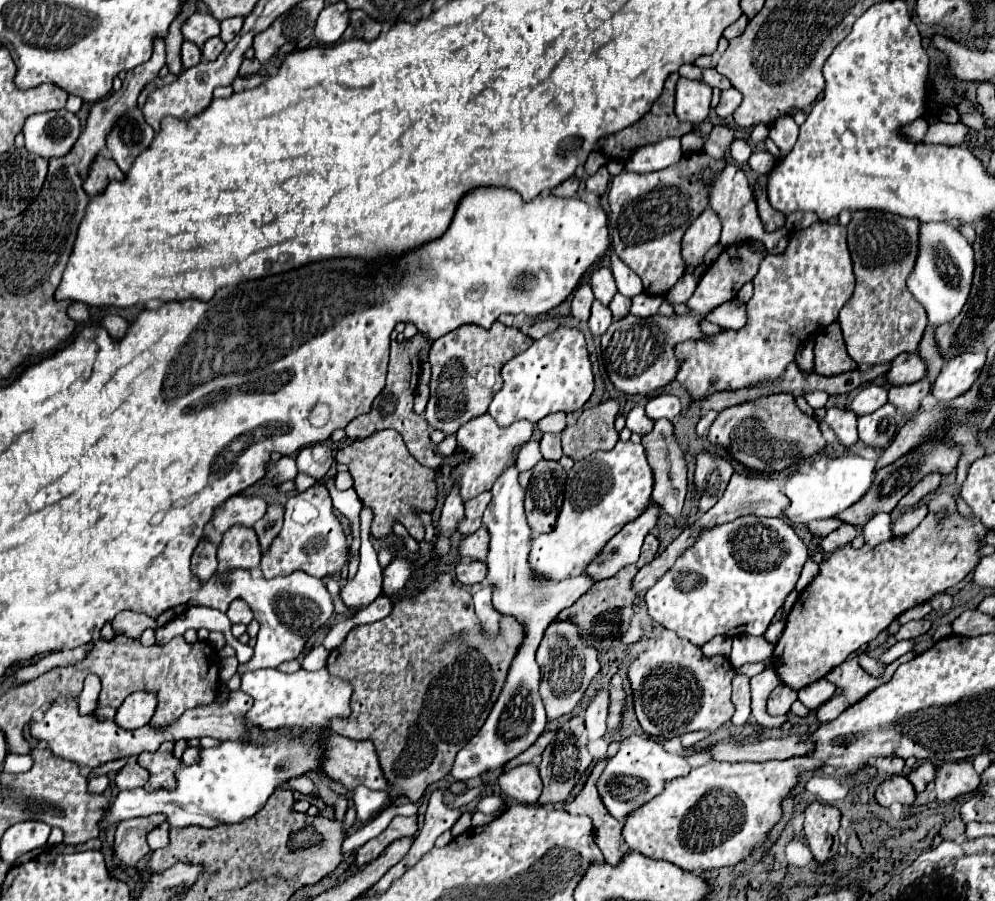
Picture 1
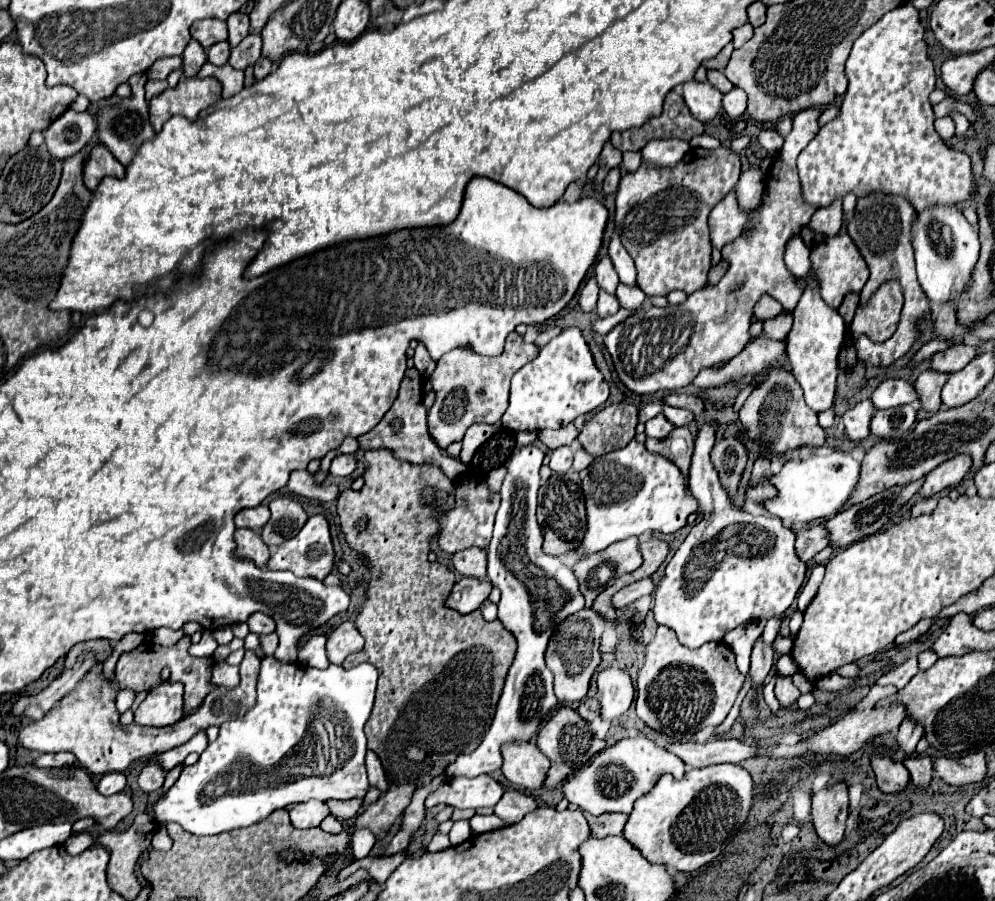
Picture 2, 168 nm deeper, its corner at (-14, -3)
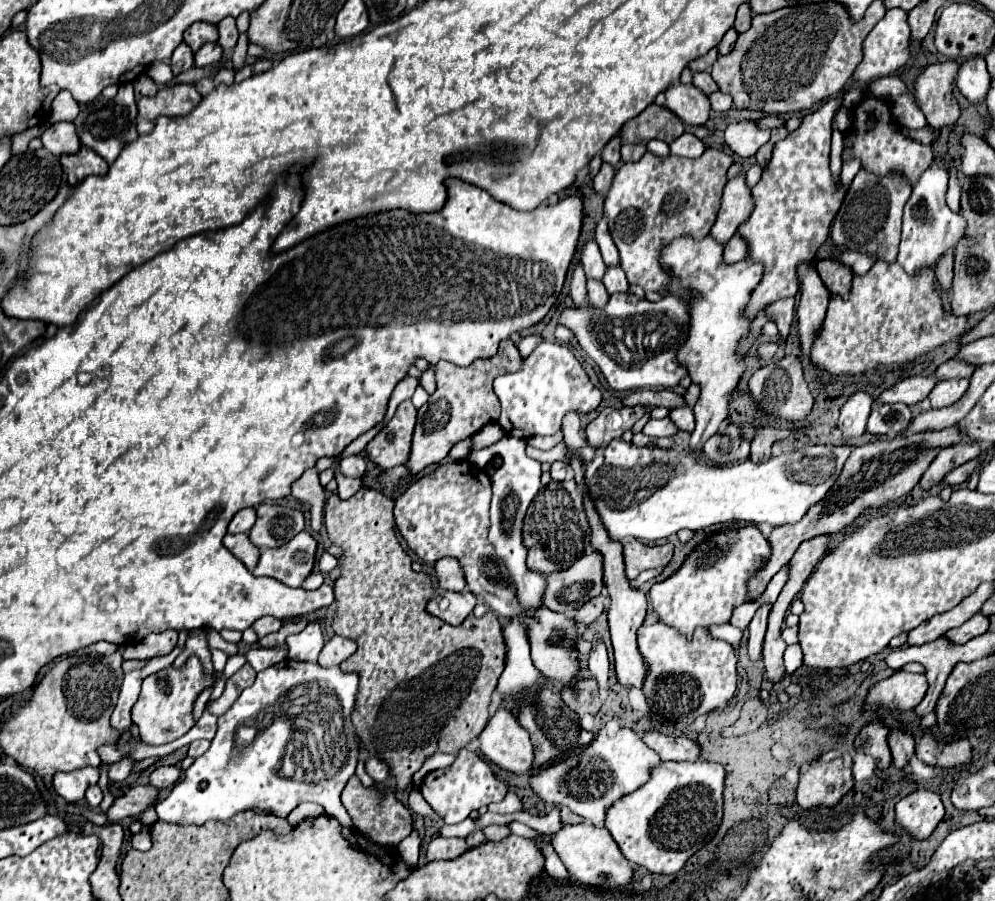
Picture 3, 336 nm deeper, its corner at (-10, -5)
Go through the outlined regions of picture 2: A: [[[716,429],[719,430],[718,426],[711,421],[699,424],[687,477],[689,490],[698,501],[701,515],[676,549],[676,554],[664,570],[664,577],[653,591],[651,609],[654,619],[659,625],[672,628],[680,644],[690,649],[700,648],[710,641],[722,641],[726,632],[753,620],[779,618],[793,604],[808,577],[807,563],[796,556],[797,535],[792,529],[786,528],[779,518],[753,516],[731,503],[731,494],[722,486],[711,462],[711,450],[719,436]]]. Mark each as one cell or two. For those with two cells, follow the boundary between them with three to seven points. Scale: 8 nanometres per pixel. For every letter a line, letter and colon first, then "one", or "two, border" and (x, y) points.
A: one

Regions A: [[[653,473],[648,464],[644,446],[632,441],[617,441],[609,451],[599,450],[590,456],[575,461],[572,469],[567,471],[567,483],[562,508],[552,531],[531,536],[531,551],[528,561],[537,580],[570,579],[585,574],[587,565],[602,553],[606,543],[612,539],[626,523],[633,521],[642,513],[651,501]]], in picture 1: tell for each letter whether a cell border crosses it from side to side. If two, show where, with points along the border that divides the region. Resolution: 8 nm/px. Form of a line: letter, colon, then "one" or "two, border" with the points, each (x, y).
A: one

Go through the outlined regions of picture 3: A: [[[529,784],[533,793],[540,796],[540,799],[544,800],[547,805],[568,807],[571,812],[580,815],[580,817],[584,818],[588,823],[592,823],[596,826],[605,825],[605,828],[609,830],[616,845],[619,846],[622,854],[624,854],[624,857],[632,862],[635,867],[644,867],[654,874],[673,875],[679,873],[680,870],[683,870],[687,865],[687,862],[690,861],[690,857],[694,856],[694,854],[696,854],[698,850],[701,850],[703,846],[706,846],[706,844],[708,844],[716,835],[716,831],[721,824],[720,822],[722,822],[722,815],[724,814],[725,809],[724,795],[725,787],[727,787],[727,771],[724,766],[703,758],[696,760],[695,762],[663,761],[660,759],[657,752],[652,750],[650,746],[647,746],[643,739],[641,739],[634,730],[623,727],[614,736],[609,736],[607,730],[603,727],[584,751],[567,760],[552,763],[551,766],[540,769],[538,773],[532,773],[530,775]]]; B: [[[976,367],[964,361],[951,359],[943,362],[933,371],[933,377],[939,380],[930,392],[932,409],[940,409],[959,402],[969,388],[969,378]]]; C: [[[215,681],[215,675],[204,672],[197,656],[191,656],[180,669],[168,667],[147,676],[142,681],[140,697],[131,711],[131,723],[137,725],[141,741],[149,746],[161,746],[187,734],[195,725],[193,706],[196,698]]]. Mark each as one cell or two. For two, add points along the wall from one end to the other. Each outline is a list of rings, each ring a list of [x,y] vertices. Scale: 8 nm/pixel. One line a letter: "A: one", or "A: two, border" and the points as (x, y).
A: two, border (662, 760), (661, 764), (638, 789), (626, 793), (611, 806), (606, 812), (604, 824)
B: two, border (968, 378), (959, 377), (939, 381)
C: one

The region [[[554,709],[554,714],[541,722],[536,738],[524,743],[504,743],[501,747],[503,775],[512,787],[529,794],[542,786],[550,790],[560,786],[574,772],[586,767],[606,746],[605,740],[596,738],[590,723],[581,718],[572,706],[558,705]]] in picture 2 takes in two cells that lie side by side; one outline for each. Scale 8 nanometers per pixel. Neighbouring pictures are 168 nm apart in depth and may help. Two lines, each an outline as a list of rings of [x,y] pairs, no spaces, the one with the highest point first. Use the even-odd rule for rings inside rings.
[[[558,705],[554,709],[554,714],[548,715],[541,722],[536,735],[538,748],[547,756],[551,763],[544,780],[544,787],[550,788],[550,790],[563,784],[574,772],[586,767],[587,763],[593,760],[593,756],[604,750],[606,746],[605,740],[596,738],[590,723],[581,718],[578,715],[578,711],[574,710],[572,706]]]
[[[536,738],[524,743],[504,743],[501,753],[501,770],[512,787],[529,794],[534,789],[544,787],[551,763],[538,748]]]

